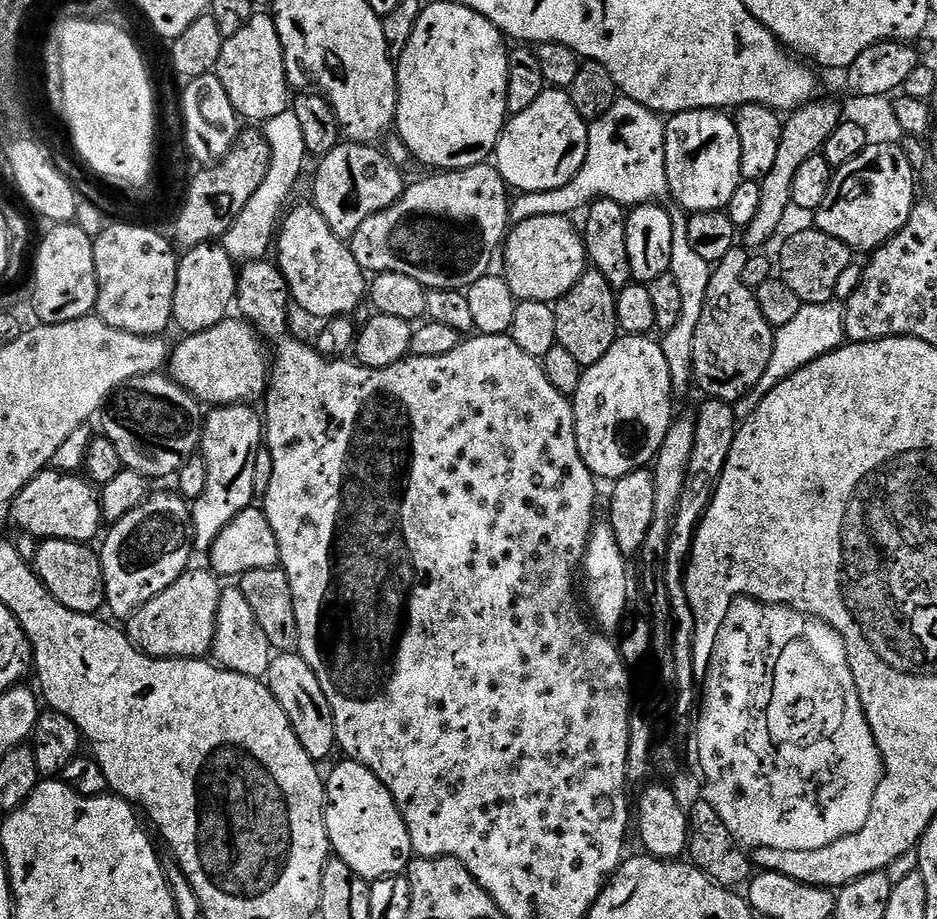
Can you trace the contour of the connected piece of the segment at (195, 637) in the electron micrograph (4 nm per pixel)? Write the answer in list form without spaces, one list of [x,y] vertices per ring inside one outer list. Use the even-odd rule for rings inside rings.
[[[207,567],[194,568],[127,617],[126,635],[141,652],[153,658],[204,658],[211,653],[222,584]]]

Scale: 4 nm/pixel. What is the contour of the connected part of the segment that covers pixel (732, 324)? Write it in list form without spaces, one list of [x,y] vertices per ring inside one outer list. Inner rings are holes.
[[[736,255],[725,256],[712,268],[704,308],[692,332],[695,387],[700,387],[705,397],[727,402],[737,402],[758,386],[770,364],[774,335],[758,306],[755,291],[747,288],[740,277],[745,257]]]

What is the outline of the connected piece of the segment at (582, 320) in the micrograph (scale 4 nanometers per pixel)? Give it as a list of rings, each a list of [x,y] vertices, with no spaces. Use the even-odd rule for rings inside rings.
[[[585,271],[580,281],[555,301],[554,313],[557,345],[570,350],[570,354],[574,354],[574,358],[582,366],[598,362],[598,358],[602,358],[602,354],[618,338],[616,292],[608,279],[595,271]]]

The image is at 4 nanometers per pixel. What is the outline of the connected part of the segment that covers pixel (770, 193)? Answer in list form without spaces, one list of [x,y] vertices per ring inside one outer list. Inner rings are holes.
[[[820,98],[808,101],[798,108],[793,109],[781,125],[779,148],[775,158],[775,164],[760,182],[761,201],[759,210],[756,212],[752,223],[750,223],[742,234],[742,242],[754,249],[764,245],[779,228],[782,218],[787,210],[791,207],[792,201],[792,184],[794,174],[797,168],[806,160],[806,158],[819,153],[827,142],[834,135],[835,129],[839,126],[840,120],[837,113],[832,113],[830,103]]]

